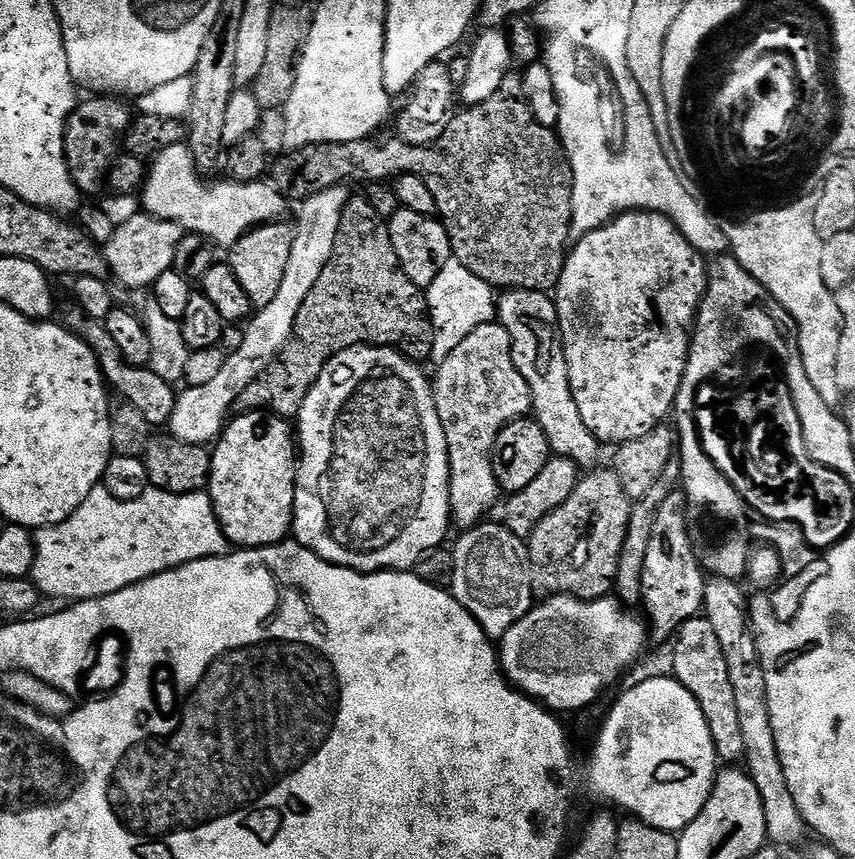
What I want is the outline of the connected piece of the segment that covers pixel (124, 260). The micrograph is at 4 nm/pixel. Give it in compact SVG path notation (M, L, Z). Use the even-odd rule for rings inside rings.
M139 214L132 216L124 225L117 227L108 243L103 245L102 251L108 261L109 273L120 284L128 288L144 288L155 285L162 274L173 271L176 260L176 251L180 248L180 239L186 233L179 224L169 220L157 220L154 216Z

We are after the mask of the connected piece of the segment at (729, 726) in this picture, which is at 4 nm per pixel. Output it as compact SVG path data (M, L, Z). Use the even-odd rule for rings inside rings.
M706 618L688 620L674 637L676 649L672 652L674 678L698 702L706 722L710 726L712 741L716 747L717 757L724 762L744 760L744 743L742 726L738 722L738 706L734 702L734 686L730 686L730 670L726 670L726 658L722 654L722 645L714 634L714 626Z

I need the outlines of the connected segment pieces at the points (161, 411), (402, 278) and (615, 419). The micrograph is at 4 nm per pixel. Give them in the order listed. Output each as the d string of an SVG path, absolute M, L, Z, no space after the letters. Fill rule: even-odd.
M71 306L64 312L63 323L68 331L75 332L81 340L92 345L96 354L96 360L100 364L100 371L104 379L113 389L121 392L123 399L130 406L134 406L146 418L146 422L152 426L167 425L169 418L174 414L176 406L177 389L171 383L164 381L158 374L146 368L132 368L120 357L120 351L114 346L114 338L110 338L107 323L90 318L79 306ZM113 384L113 385L112 385Z
M349 199L338 226L334 254L330 262L326 262L318 282L314 282L314 290L310 290L302 302L292 339L280 351L275 362L257 380L250 382L246 390L242 390L239 407L244 412L263 410L285 418L299 417L314 382L318 382L330 358L347 348L371 344L381 348L394 348L413 362L424 362L431 354L432 327L425 293L414 282L410 282L408 275L401 270L385 217L376 213L376 208L370 201Z
M643 210L626 212L609 220L604 227L595 229L588 236L575 241L574 247L567 253L560 281L556 283L554 299L560 323L560 338L564 342L568 363L570 390L574 394L574 402L578 402L578 414L582 414L582 422L586 422L586 430L590 430L590 434L594 434L601 445L619 446L634 438L642 438L642 434L650 434L650 430L661 427L667 421L664 420L667 416L669 419L670 413L675 409L676 396L680 392L684 371L688 365L690 329L695 325L696 314L700 310L700 303L704 301L707 288L708 264L705 257L686 240L674 222L662 213Z

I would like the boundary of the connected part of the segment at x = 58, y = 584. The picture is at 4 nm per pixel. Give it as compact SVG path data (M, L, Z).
M98 486L90 490L86 502L73 516L61 524L51 524L35 533L36 557L32 567L31 581L45 597L57 596L64 602L96 600L118 590L128 588L169 568L181 568L195 560L211 556L227 556L230 545L216 517L212 497L207 491L164 492L161 488L149 487L138 498L119 500L110 490Z

